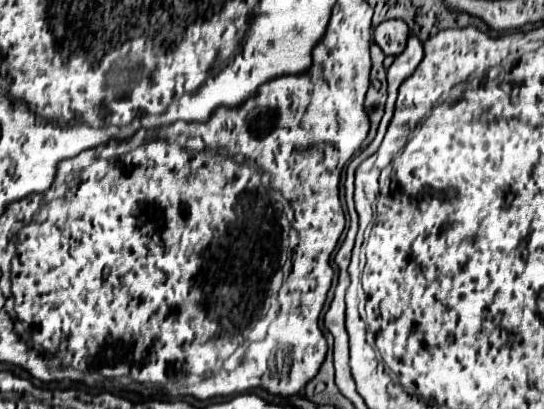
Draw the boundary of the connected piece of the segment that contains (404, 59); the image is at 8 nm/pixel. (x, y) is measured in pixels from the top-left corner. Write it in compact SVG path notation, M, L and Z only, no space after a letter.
M410 34L406 50L404 50L402 54L398 54L396 60L392 62L392 66L388 68L388 100L386 100L386 110L384 110L384 118L382 118L382 122L380 122L378 134L376 134L374 142L354 160L356 164L360 164L364 158L368 158L368 156L380 146L380 142L382 142L382 138L384 138L384 134L386 134L386 128L388 128L388 124L390 124L390 120L392 120L392 114L394 114L394 102L396 102L398 86L416 70L416 66L420 64L422 56L424 56L424 52L422 52L422 42L420 42L414 34Z

